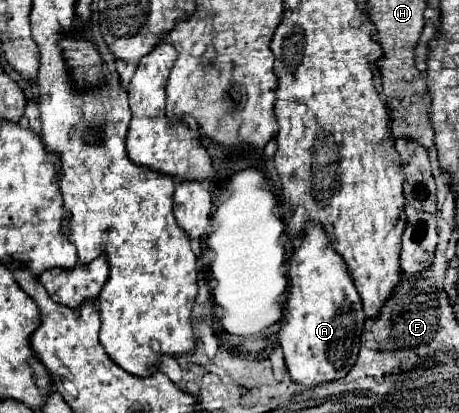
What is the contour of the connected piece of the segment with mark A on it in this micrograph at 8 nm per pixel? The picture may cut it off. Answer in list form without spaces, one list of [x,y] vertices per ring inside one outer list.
[[[307,222],[305,232],[301,234],[301,244],[291,254],[287,302],[283,308],[285,308],[285,314],[279,322],[281,324],[279,344],[283,348],[283,356],[285,356],[285,364],[291,374],[291,380],[303,386],[317,386],[323,382],[343,378],[357,360],[359,336],[363,330],[365,314],[363,314],[359,292],[355,288],[355,282],[349,274],[345,260],[335,252],[335,248],[327,238],[327,232],[317,222]]]

